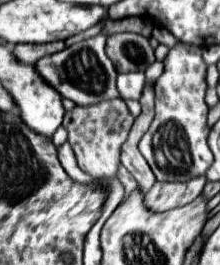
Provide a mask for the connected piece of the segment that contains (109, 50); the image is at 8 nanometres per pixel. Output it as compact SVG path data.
M132 32L110 36L106 42L106 54L120 74L144 72L156 60L148 38Z

